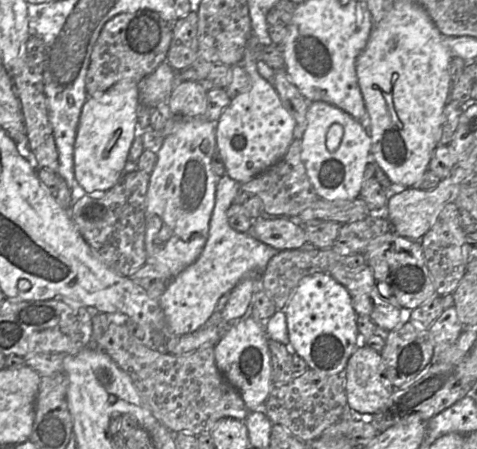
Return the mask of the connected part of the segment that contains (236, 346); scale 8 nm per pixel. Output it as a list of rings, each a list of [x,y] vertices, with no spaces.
[[[249,316],[230,324],[219,342],[214,346],[217,368],[240,393],[250,412],[264,412],[264,405],[274,386],[268,340],[264,325]]]

